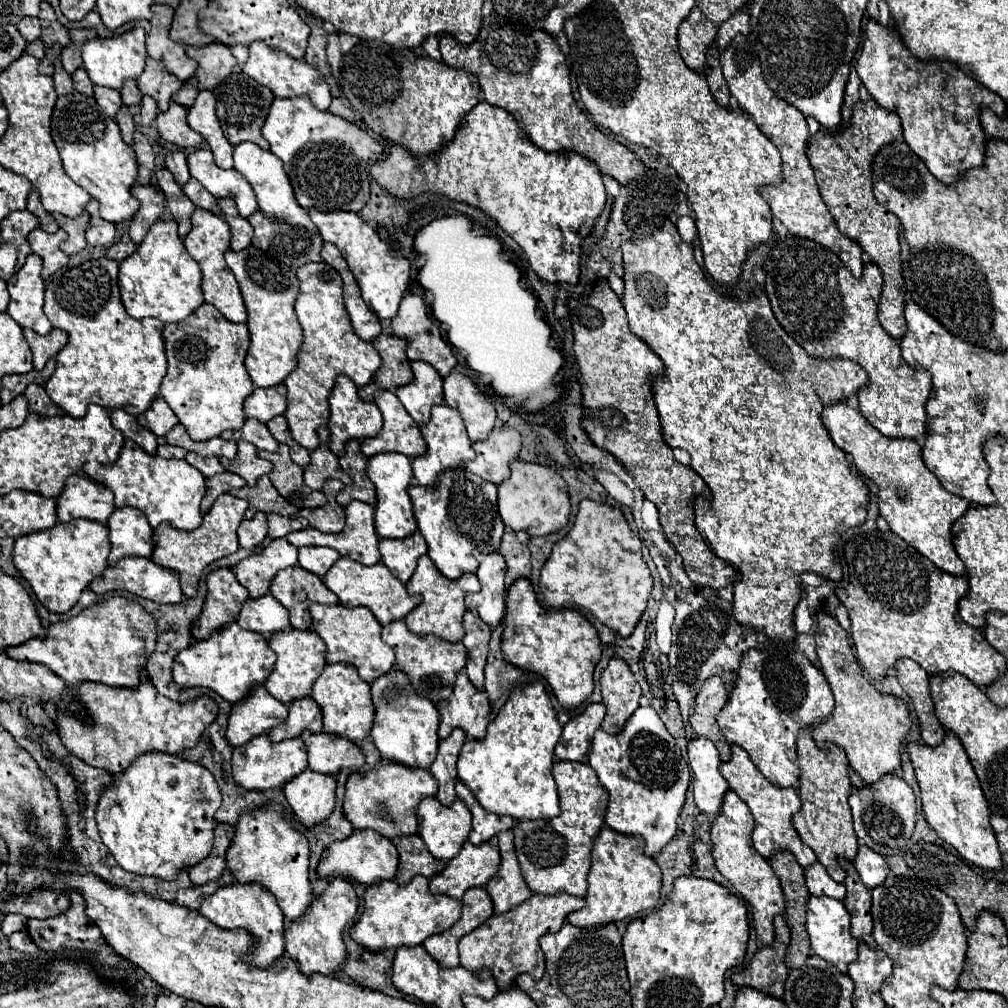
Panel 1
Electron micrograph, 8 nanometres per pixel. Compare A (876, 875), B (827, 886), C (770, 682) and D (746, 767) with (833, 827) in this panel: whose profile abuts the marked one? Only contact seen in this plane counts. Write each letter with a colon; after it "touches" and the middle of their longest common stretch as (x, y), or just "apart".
A: touches (856, 853)
B: touches (828, 873)
C: touches (797, 756)
D: touches (797, 831)

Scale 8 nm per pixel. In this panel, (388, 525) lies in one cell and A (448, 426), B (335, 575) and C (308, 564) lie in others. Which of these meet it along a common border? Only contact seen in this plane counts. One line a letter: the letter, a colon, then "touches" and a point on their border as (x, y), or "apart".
A: touches (412, 471)
B: apart
C: apart

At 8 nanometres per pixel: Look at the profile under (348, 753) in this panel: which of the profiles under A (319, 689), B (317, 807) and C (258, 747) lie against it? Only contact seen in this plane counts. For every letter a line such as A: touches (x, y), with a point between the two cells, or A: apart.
A: touches (342, 736)
B: touches (321, 773)
C: touches (306, 750)

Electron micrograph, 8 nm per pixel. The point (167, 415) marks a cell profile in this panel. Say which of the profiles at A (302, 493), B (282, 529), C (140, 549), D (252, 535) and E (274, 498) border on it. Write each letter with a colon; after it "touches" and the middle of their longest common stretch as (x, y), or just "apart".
A: apart
B: apart
C: apart
D: apart
E: apart

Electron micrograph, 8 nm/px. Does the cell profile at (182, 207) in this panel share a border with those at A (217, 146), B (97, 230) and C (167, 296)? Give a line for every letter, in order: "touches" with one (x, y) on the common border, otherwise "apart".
A: apart
B: apart
C: touches (177, 227)

